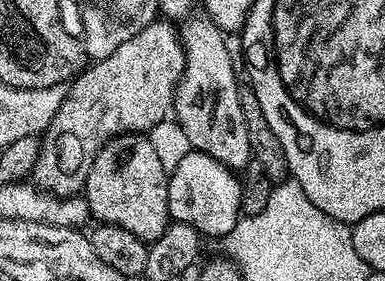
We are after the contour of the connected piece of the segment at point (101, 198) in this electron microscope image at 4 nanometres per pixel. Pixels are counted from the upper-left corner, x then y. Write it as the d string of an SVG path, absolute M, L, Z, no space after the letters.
M142 133L117 135L109 139L96 153L96 161L92 161L92 169L86 178L84 198L90 206L90 214L98 223L120 225L120 229L128 229L128 233L136 233L148 245L164 234L172 220L168 209L169 174L161 165L159 156L152 147L152 141Z

